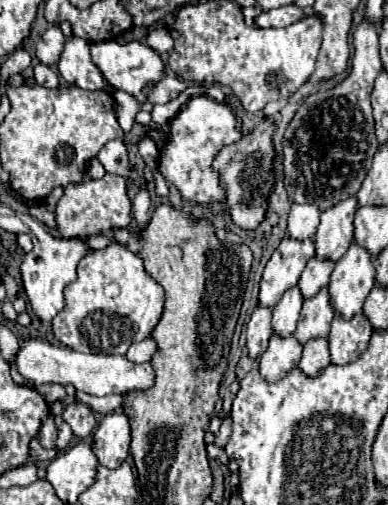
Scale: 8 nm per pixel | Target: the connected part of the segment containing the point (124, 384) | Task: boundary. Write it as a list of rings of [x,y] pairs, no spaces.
[[[29,339],[23,341],[17,353],[17,367],[23,377],[33,381],[35,385],[41,383],[61,383],[61,385],[75,385],[77,391],[85,391],[89,395],[111,395],[111,393],[127,393],[127,391],[145,391],[153,387],[155,373],[151,361],[147,363],[133,363],[125,355],[93,355],[93,353],[79,353],[69,347],[53,347],[49,341]]]

